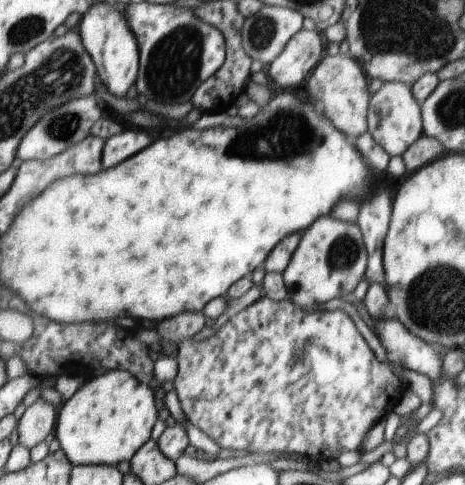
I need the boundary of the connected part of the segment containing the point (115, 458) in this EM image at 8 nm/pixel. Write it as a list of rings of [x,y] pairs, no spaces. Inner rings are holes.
[[[112,369],[112,372],[105,372],[100,376],[90,378],[87,382],[84,382],[68,400],[61,404],[59,422],[58,426],[55,428],[54,435],[59,438],[61,448],[67,453],[68,458],[72,461],[73,465],[110,465],[116,467],[116,464],[120,464],[120,462],[124,462],[124,460],[131,462],[136,452],[144,447],[150,438],[152,438],[152,428],[154,428],[156,422],[158,422],[158,406],[156,406],[156,398],[159,395],[160,393],[155,393],[148,384],[140,382],[140,380],[138,380],[138,378],[131,372],[128,372],[127,369]]]

